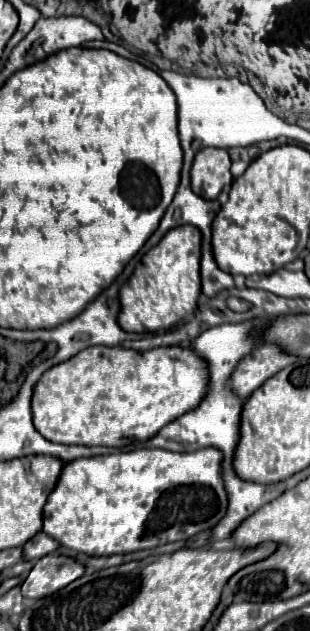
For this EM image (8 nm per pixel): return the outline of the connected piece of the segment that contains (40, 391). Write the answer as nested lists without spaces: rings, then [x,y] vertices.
[[[92,346],[38,380],[32,396],[36,430],[50,442],[128,446],[146,442],[164,426],[194,410],[210,388],[208,362],[192,346],[160,346],[146,352]]]

